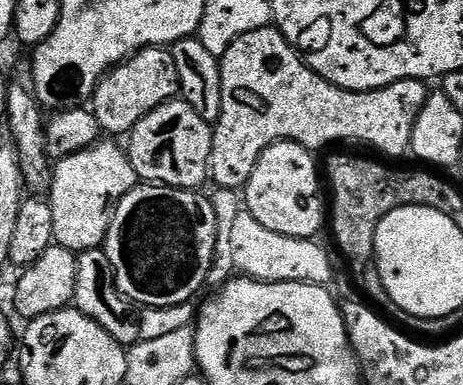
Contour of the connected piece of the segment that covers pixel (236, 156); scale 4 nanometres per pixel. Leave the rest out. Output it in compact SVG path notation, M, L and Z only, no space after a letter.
M273 26L251 30L251 34L243 34L243 38L235 38L235 42L231 42L231 46L227 46L227 54L219 57L219 63L221 66L223 106L219 110L219 118L216 124L212 125L213 141L211 142L211 158L209 159L209 180L212 183L215 182L214 185L217 188L244 189L245 184L251 178L251 170L255 170L255 162L259 158L259 154L263 154L263 150L267 150L267 146L277 144L281 140L293 140L296 144L301 144L310 150L325 148L328 144L341 144L344 140L358 140L361 144L370 144L371 147L378 148L385 156L401 156L404 152L408 153L410 151L411 130L415 130L415 118L419 118L419 110L423 110L430 93L426 81L423 80L395 82L391 86L383 86L370 92L348 92L346 88L340 88L331 82L327 82L319 73L312 72L309 65L301 59L301 53L291 47L285 35Z

